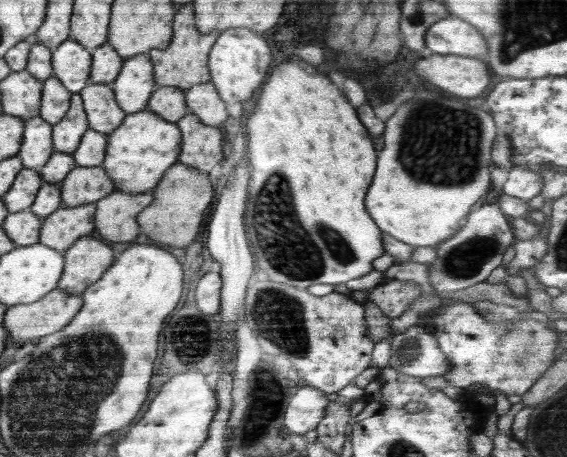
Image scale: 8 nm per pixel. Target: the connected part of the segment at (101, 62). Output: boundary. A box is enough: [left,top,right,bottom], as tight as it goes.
[89,41,123,84]

